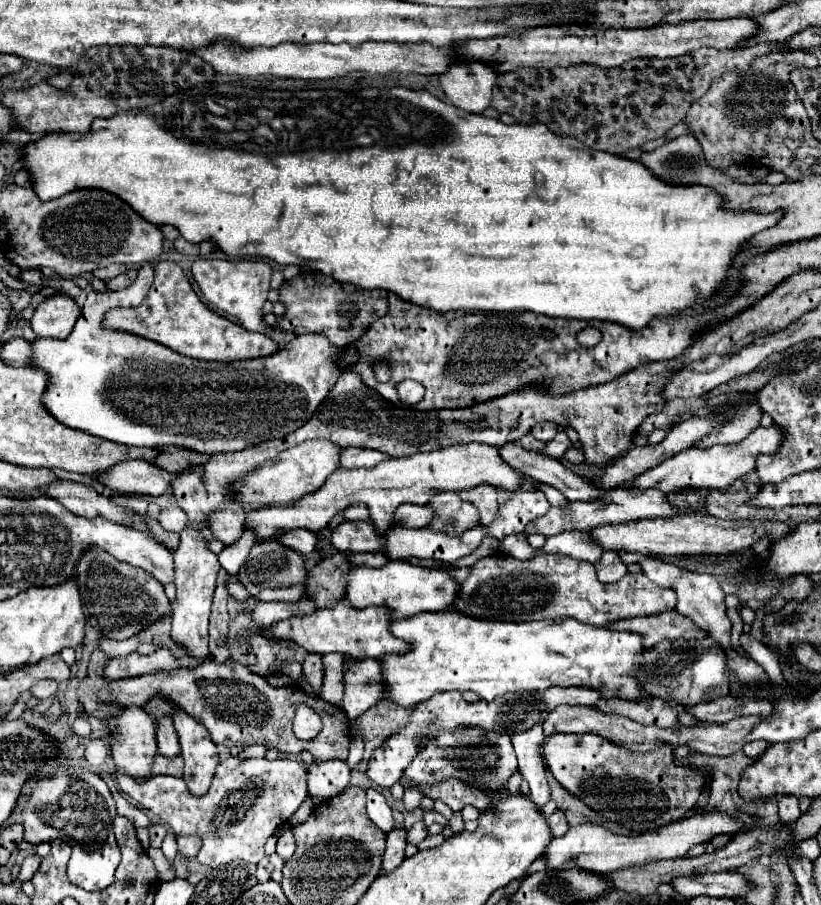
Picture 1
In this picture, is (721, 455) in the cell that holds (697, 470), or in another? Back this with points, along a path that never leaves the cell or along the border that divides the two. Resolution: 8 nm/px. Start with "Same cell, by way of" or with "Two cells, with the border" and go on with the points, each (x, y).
Same cell, by way of (709, 462)

